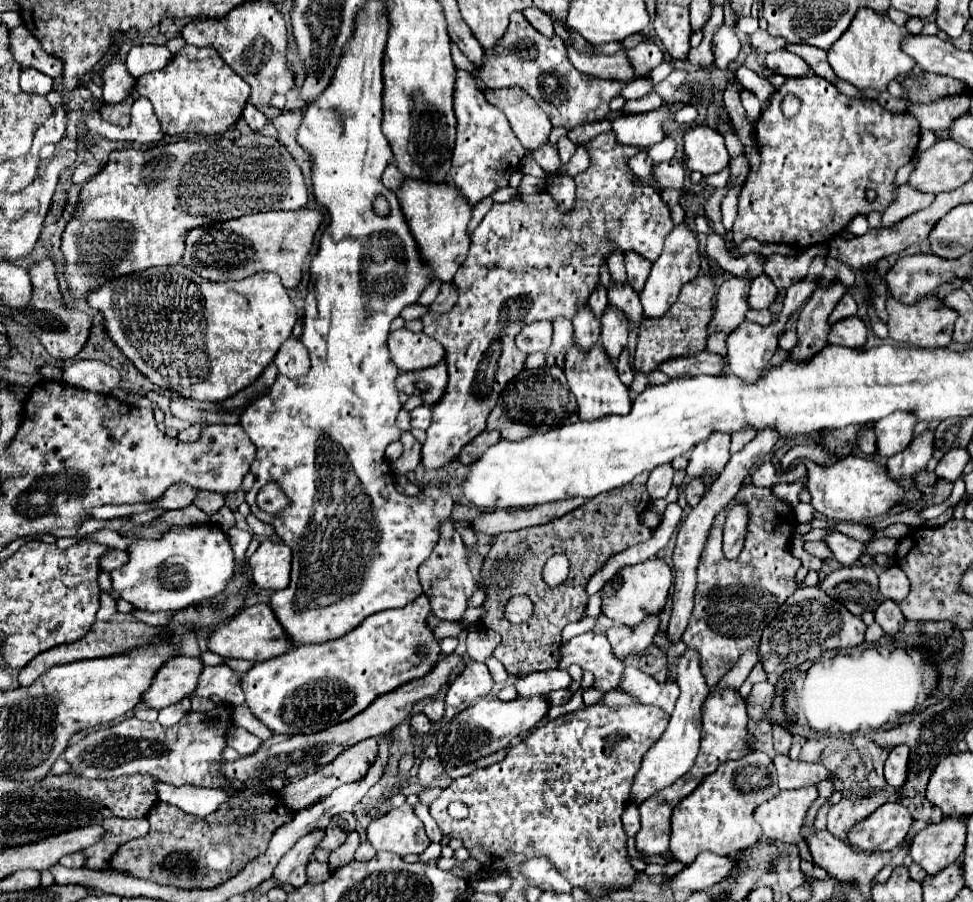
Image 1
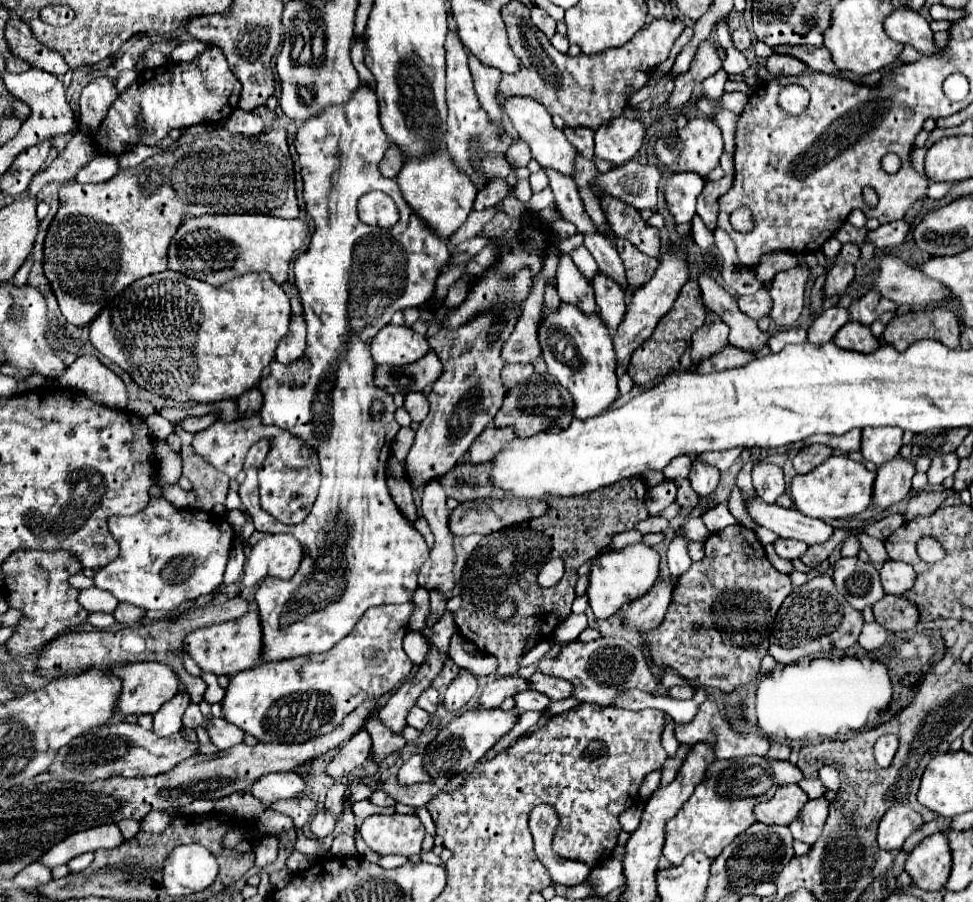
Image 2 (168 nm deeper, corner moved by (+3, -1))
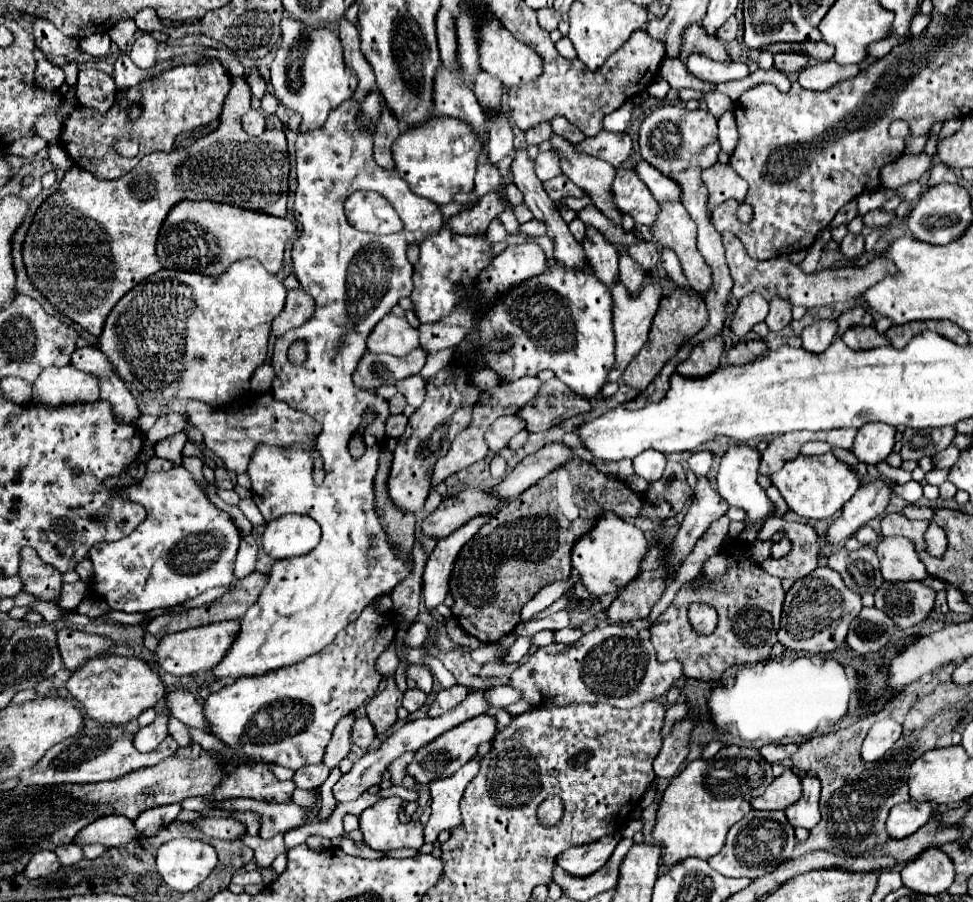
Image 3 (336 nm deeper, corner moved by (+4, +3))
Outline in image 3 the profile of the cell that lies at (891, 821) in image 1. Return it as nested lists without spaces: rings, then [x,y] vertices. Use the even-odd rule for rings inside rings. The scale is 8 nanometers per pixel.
[[[905,802],[897,804],[887,818],[887,832],[891,838],[905,838],[919,830],[923,824],[929,822],[933,814],[933,806],[929,802]]]

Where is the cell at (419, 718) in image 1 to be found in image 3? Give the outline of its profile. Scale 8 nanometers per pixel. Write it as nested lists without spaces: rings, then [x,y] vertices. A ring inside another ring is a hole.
[[[409,688],[409,690],[403,694],[403,708],[405,708],[407,712],[415,712],[415,710],[419,710],[419,708],[423,706],[425,698],[427,698],[427,694],[423,694],[423,690],[419,690],[419,688]]]

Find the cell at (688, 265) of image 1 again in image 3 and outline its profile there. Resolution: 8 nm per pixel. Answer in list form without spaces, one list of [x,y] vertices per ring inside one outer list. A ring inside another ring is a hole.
[[[653,282],[649,286],[645,286],[639,294],[631,296],[627,294],[625,286],[617,284],[615,290],[611,290],[615,306],[613,306],[613,326],[615,326],[615,372],[609,374],[609,382],[617,382],[619,376],[623,374],[623,370],[629,366],[629,362],[635,358],[635,354],[643,348],[643,344],[647,342],[647,334],[649,334],[649,326],[651,320],[657,312],[659,300],[661,300],[661,284]]]

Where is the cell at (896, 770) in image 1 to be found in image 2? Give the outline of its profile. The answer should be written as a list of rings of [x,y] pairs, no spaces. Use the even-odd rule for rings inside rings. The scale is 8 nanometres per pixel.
[[[894,734],[880,736],[878,742],[874,744],[874,758],[882,768],[888,768],[892,764],[896,750],[898,750],[898,738]]]

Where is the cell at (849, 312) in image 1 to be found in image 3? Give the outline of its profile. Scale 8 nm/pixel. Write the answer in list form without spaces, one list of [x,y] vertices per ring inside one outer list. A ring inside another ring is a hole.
[[[819,320],[803,330],[803,334],[801,334],[803,348],[807,348],[807,352],[819,354],[819,352],[827,350],[827,346],[833,342],[835,332],[837,332],[835,320]]]

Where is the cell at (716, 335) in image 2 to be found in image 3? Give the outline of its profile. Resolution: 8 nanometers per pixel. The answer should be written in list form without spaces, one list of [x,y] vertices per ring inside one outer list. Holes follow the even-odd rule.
[[[715,336],[697,346],[691,356],[677,366],[677,374],[683,378],[705,378],[711,370],[717,370],[723,354],[723,338]]]

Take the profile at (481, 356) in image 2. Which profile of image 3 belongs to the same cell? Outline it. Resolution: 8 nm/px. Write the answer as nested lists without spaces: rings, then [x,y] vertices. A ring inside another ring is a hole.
[[[453,368],[453,376],[447,372],[435,374],[431,378],[431,386],[433,388],[427,388],[425,402],[409,416],[405,434],[397,440],[397,448],[393,450],[387,492],[391,494],[391,502],[395,502],[395,506],[401,510],[423,510],[423,504],[429,496],[435,460],[449,450],[453,438],[471,422],[471,408],[481,394],[481,390],[467,386],[465,372],[457,372],[457,368]]]

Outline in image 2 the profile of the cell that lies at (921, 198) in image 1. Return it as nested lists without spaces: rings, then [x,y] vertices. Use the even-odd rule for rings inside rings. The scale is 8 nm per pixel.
[[[930,182],[927,196],[932,199],[944,197],[956,182]]]

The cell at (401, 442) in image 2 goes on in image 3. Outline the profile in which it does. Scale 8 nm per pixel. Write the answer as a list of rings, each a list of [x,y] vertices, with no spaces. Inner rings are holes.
[[[391,414],[387,418],[387,436],[389,438],[399,438],[405,432],[407,426],[407,416],[405,414]]]

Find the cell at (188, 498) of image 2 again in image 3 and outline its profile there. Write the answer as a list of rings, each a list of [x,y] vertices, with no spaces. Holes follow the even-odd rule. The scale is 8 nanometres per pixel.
[[[184,432],[169,436],[155,445],[155,455],[171,460],[175,466],[182,465],[181,453],[187,437]]]

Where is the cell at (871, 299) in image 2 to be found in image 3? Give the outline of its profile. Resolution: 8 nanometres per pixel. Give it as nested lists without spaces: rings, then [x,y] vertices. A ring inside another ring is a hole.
[[[851,308],[847,312],[843,312],[839,318],[837,318],[837,324],[839,324],[839,330],[837,330],[837,338],[841,338],[841,334],[853,326],[867,326],[867,324],[873,324],[873,318],[867,310],[863,308]]]

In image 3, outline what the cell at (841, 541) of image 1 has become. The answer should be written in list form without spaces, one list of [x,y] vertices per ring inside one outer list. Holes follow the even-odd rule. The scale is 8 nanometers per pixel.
[[[733,444],[727,448],[727,452],[721,456],[719,470],[717,470],[717,492],[727,500],[731,506],[739,506],[747,512],[745,524],[753,524],[761,518],[769,518],[773,514],[773,504],[767,498],[765,490],[757,484],[757,468],[759,468],[761,454],[757,448],[749,444]]]

